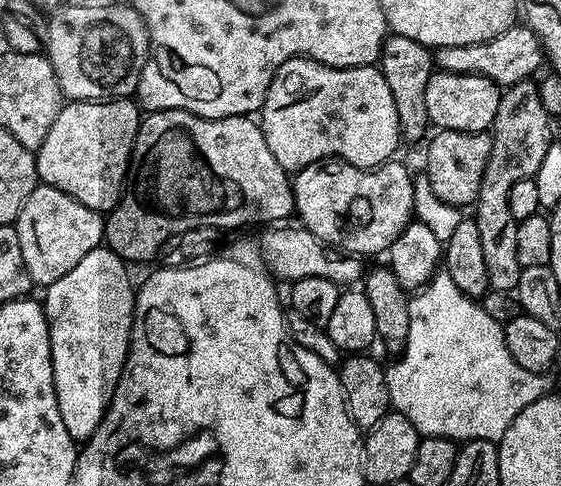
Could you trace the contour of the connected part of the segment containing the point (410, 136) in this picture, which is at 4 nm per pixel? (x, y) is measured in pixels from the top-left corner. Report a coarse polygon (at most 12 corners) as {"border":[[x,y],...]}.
{"border":[[382,33],[371,65],[391,100],[397,150],[427,137],[422,47]]}

